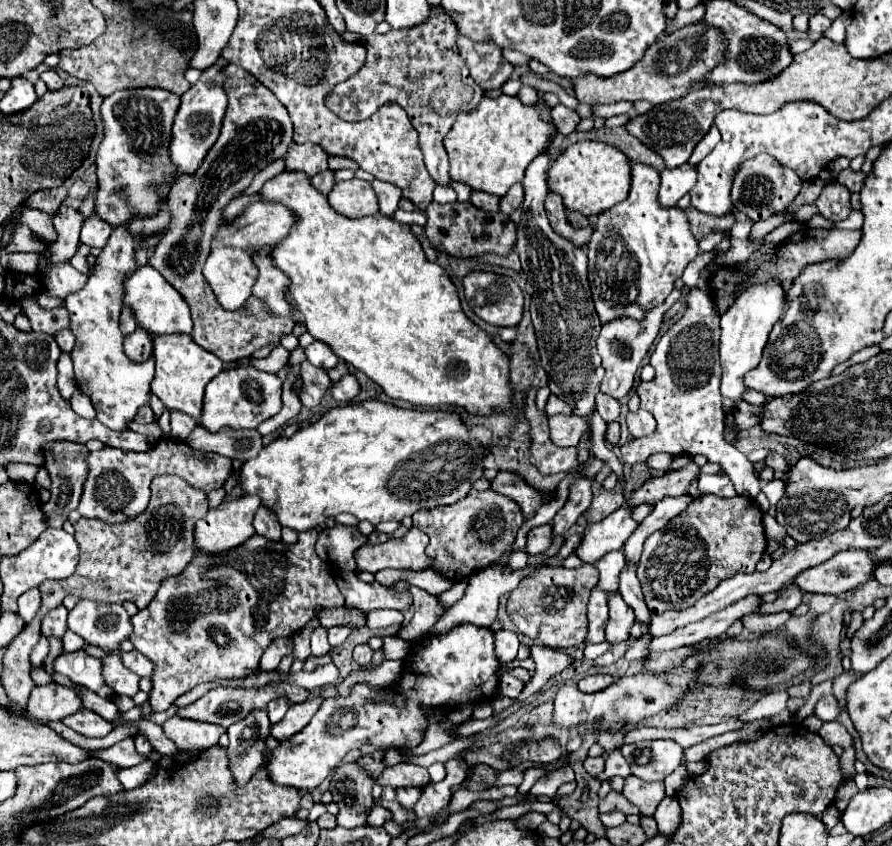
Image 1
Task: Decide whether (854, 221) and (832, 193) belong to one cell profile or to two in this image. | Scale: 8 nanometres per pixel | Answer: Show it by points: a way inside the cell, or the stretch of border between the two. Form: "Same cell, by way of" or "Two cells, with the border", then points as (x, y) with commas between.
Two cells, with the border (834, 225), (835, 223), (841, 222), (842, 220), (846, 220), (846, 218), (848, 218), (850, 212), (852, 212), (853, 209)

